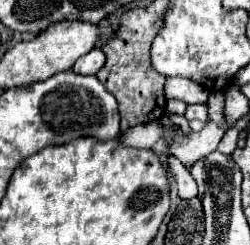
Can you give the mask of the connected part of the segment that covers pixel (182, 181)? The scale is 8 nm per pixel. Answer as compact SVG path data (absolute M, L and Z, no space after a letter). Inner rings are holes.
M167 150L167 164L171 168L171 178L173 178L175 186L177 186L179 196L187 198L187 200L193 198L193 196L197 196L197 184L195 184L193 176L189 174L189 170L169 150Z

